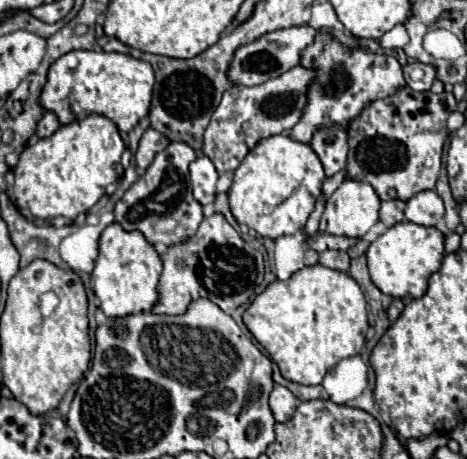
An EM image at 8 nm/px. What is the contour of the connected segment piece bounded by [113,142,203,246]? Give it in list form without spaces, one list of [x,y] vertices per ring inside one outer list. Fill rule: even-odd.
[[[169,142],[169,146],[163,152],[159,152],[159,156],[155,156],[155,160],[147,168],[147,172],[115,204],[115,210],[113,210],[115,222],[121,224],[121,228],[127,232],[133,232],[133,230],[141,232],[151,246],[155,246],[157,242],[163,242],[165,246],[187,242],[203,220],[203,212],[201,212],[203,206],[193,198],[191,180],[189,180],[189,164],[195,158],[197,158],[195,150],[189,148],[187,144]],[[163,214],[177,220],[177,226],[175,226],[175,230],[171,230],[171,234],[159,232],[155,228],[155,220]]]

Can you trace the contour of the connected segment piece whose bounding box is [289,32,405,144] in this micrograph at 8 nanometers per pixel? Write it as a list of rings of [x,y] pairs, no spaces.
[[[317,32],[313,44],[301,52],[301,66],[313,70],[315,76],[307,90],[307,104],[301,112],[301,120],[291,130],[291,138],[311,144],[313,136],[321,128],[339,126],[347,130],[349,122],[361,114],[371,102],[393,96],[405,86],[403,66],[397,58],[387,54],[373,54],[369,50],[351,50],[341,44],[331,32]]]

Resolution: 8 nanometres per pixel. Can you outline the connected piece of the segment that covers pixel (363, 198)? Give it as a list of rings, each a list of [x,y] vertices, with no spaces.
[[[343,180],[343,184],[327,198],[325,212],[321,216],[321,232],[347,238],[363,238],[379,222],[379,196],[367,182]]]

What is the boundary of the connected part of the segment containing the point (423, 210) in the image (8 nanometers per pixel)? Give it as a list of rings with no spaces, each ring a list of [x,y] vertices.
[[[425,190],[415,194],[405,208],[405,218],[413,224],[435,226],[443,218],[443,200],[433,190]]]

